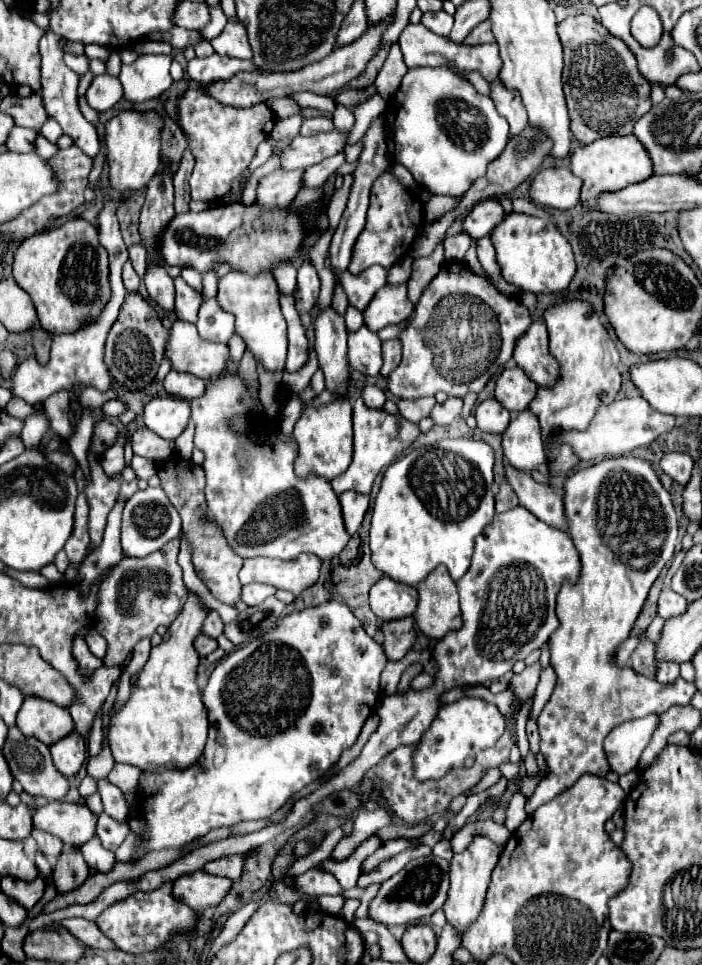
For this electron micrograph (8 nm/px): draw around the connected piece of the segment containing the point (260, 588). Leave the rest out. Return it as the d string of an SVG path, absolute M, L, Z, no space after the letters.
M246 584L246 586L242 586L242 600L248 606L258 606L274 594L276 594L274 586L264 586L264 584Z

